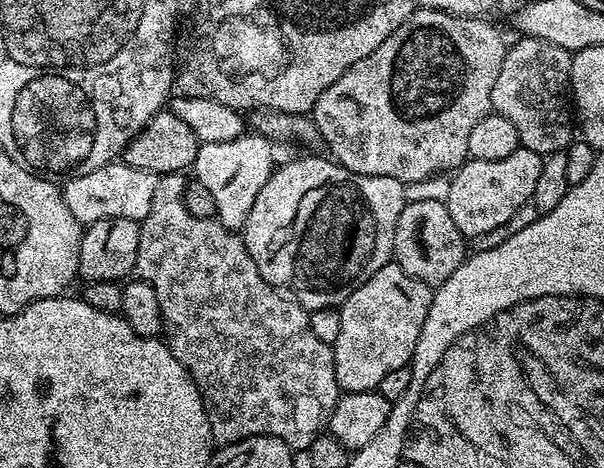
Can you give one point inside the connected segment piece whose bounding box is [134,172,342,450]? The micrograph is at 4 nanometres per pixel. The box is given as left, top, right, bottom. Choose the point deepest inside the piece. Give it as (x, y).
(260, 369)

